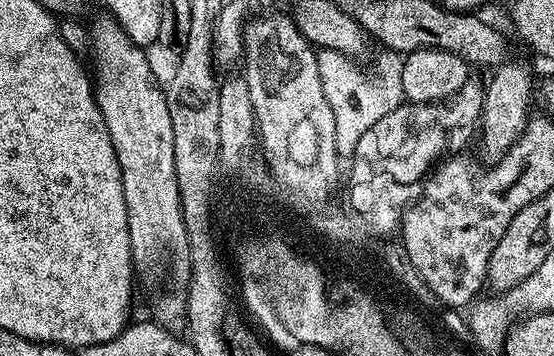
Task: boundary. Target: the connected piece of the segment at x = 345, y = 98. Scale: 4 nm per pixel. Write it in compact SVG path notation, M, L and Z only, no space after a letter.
M319 48L317 54L320 83L336 119L336 151L339 158L350 159L353 158L356 143L360 143L364 131L368 131L372 123L384 119L388 111L403 104L400 57L395 52L383 52L383 57L378 61L378 77L369 77L360 66L353 65L355 62L349 56L340 51Z

